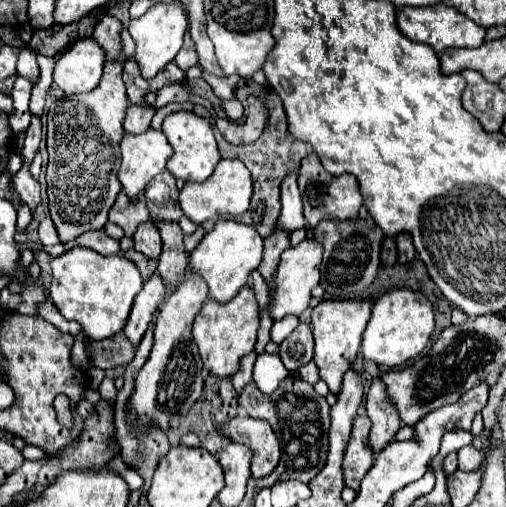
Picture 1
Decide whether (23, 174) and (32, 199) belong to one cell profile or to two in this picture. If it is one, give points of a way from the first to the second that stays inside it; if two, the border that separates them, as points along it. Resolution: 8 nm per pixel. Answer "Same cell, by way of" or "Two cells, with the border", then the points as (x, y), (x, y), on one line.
Same cell, by way of (21, 188)

